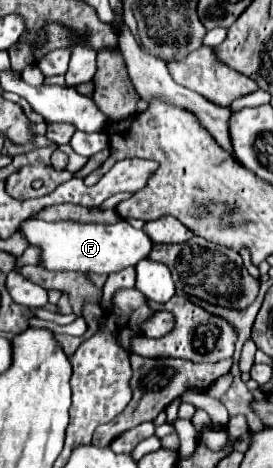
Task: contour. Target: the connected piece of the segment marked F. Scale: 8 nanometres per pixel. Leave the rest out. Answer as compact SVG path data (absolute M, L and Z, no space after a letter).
M24 220L20 232L28 238L30 244L42 248L42 266L48 270L112 274L128 266L136 266L142 258L150 254L154 246L144 230L134 230L126 220L120 220L116 224Z

